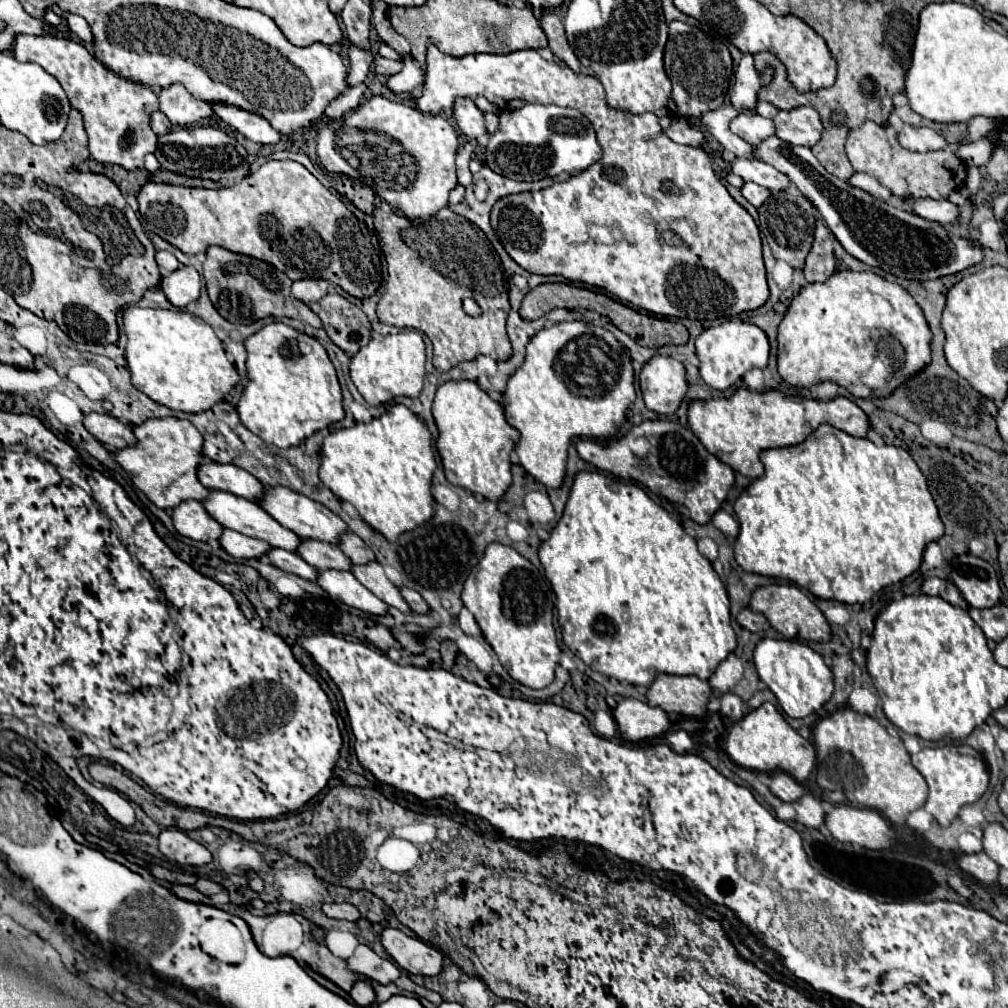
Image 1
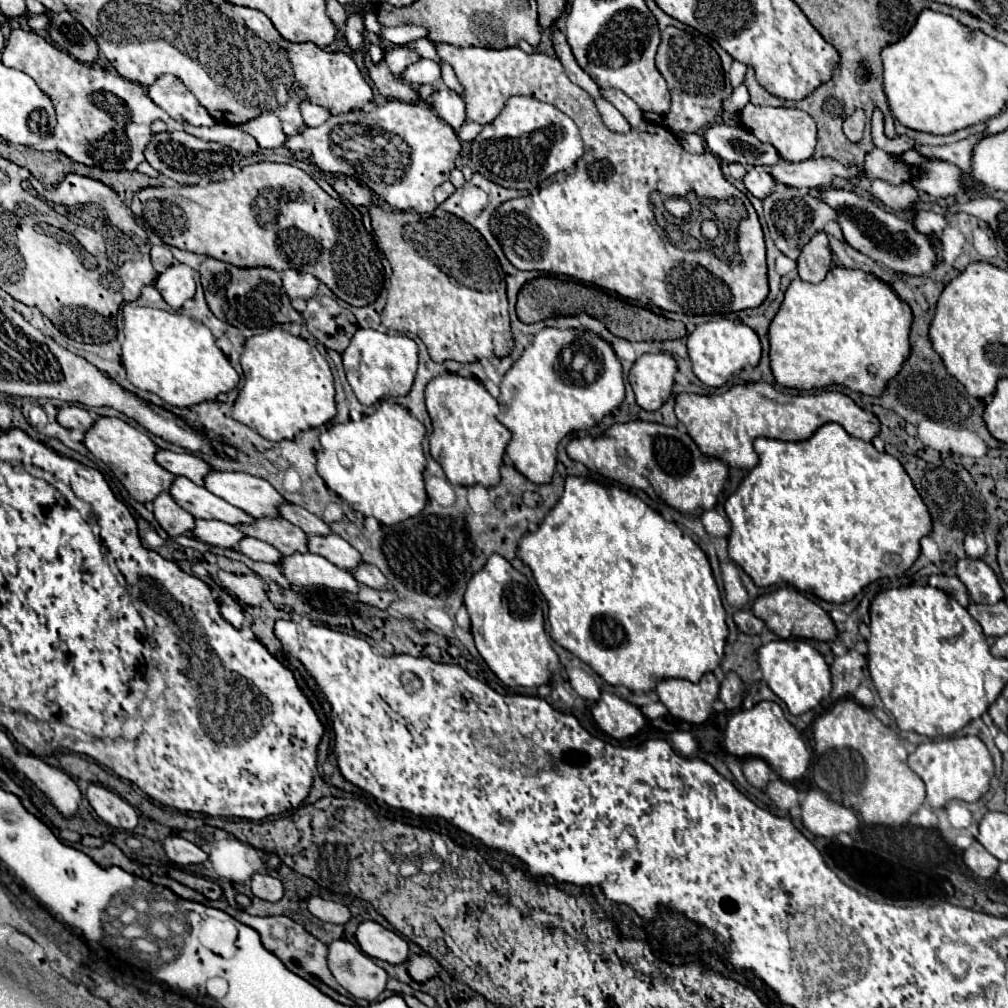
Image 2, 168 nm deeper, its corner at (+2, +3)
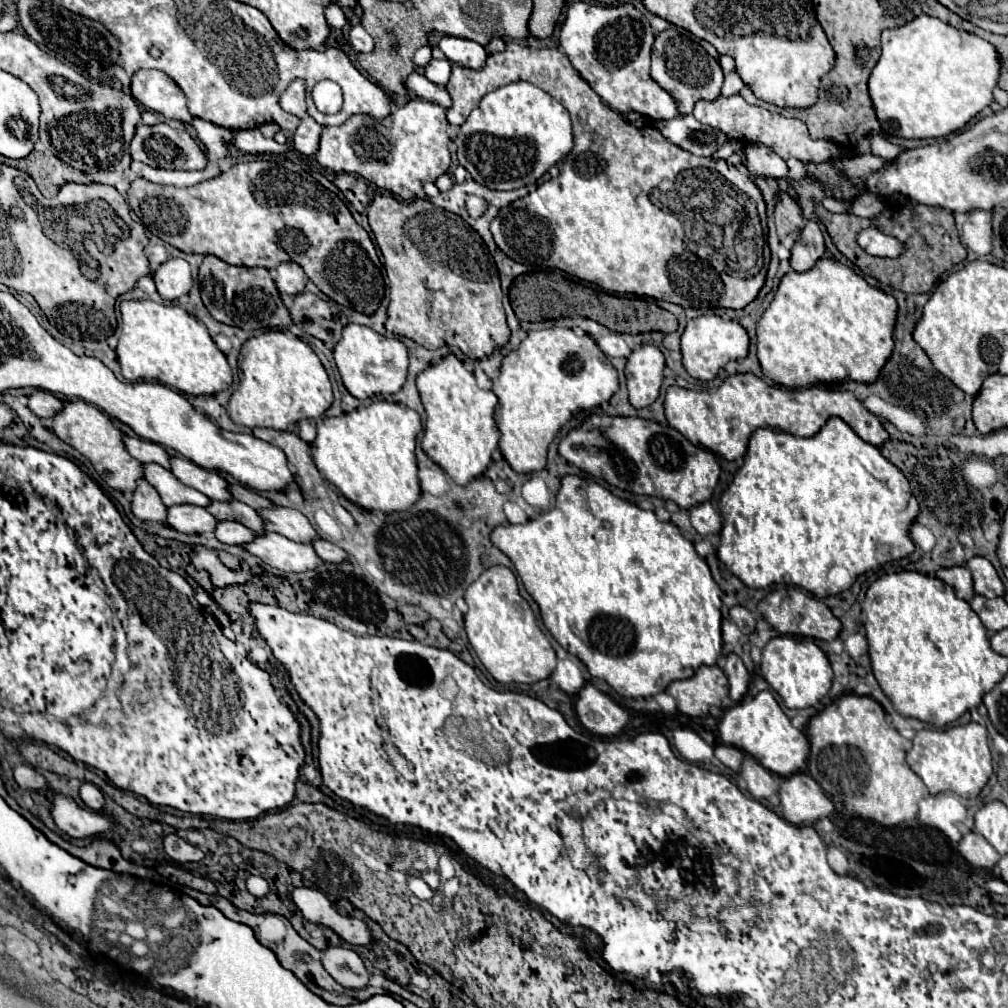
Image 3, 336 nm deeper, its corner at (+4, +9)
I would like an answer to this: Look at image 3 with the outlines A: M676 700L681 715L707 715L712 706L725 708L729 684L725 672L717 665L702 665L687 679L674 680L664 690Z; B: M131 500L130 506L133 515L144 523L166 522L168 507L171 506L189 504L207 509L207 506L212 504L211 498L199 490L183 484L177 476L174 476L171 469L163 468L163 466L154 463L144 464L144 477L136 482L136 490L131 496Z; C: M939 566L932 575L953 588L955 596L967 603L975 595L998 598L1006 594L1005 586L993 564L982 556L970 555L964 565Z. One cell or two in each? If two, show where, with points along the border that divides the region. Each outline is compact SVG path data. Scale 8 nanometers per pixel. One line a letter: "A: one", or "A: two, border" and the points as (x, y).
A: one
B: two, border (144, 476), (144, 479), (156, 491), (161, 501), (167, 507)
C: two, border (965, 564), (970, 573), (973, 590), (976, 594)

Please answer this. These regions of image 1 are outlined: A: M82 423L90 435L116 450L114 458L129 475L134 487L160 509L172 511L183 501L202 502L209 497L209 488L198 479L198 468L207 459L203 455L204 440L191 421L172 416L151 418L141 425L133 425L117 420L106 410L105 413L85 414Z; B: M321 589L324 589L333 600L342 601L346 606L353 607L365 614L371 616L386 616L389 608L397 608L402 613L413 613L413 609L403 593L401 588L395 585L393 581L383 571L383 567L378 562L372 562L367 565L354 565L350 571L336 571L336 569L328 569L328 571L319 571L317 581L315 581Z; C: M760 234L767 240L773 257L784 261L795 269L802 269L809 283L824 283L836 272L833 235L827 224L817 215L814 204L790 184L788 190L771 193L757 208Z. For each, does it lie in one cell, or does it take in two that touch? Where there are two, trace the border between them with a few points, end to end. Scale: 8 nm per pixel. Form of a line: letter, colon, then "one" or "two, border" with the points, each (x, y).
A: two, border (134, 425), (132, 433), (137, 441), (132, 446), (124, 446), (116, 450)
B: two, border (349, 572), (370, 590), (390, 606)
C: two, border (818, 216), (815, 219), (813, 240), (805, 257), (802, 270)

